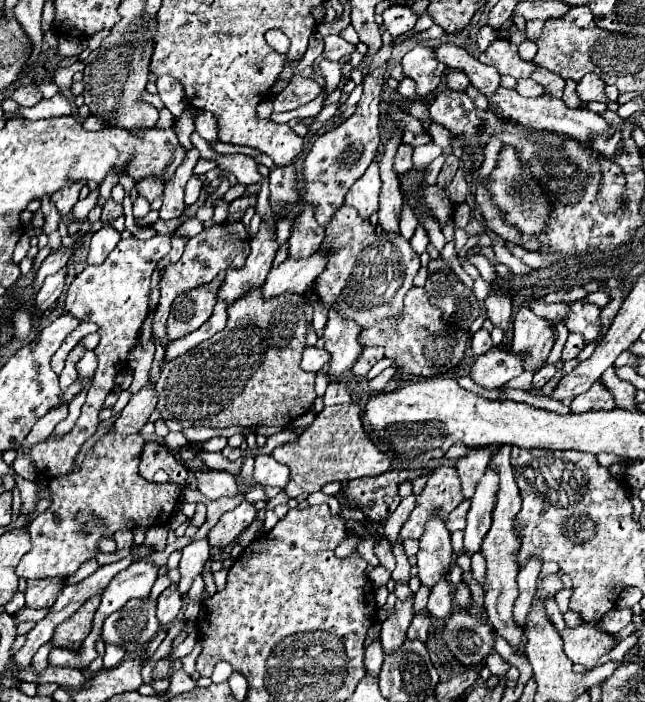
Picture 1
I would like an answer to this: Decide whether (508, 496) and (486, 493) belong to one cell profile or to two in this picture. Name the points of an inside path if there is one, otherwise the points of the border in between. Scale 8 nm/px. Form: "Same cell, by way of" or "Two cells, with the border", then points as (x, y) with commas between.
Two cells, with the border (480, 552), (484, 536), (488, 533), (492, 523), (492, 514), (496, 507), (499, 492), (497, 469), (490, 464)

